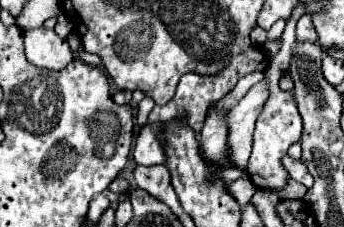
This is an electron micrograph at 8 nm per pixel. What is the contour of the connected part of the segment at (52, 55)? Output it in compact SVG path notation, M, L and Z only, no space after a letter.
M45 27L25 31L23 39L25 39L27 61L35 67L61 71L75 59L67 41L61 39L55 31L49 31Z

